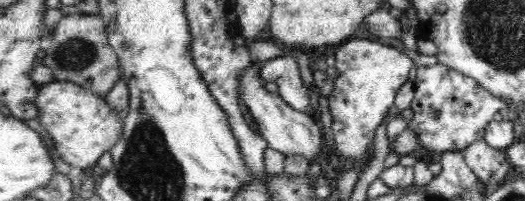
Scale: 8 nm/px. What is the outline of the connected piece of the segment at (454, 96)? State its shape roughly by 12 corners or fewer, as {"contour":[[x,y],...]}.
{"contour":[[444,64],[416,66],[421,156],[484,138],[509,107]]}

